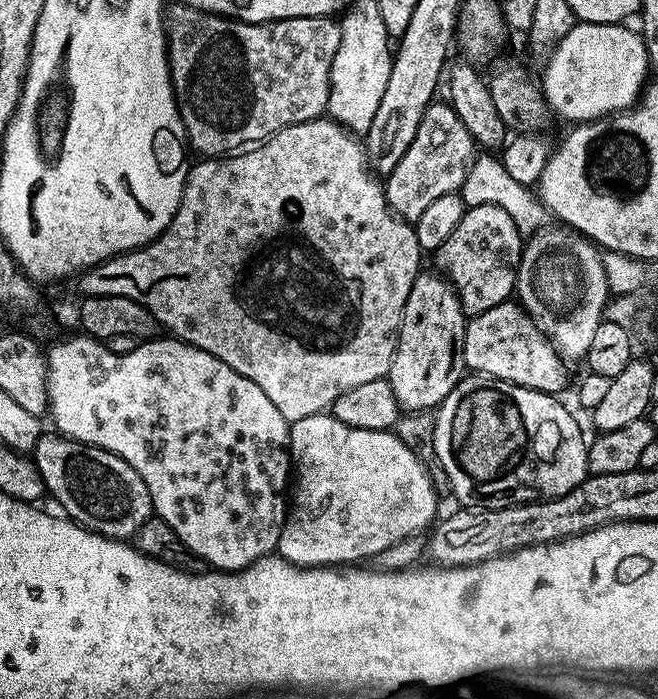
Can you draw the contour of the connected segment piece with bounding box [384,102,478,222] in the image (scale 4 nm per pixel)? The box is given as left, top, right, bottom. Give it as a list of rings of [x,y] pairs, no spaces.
[[[433,102],[426,114],[422,114],[418,134],[414,134],[414,142],[410,142],[410,150],[406,150],[404,164],[408,168],[408,176],[393,174],[387,177],[384,184],[384,196],[392,205],[392,212],[402,220],[415,222],[429,205],[444,194],[459,193],[468,167],[478,152],[478,145],[470,130],[466,130],[462,118],[458,118],[451,103],[440,103]]]

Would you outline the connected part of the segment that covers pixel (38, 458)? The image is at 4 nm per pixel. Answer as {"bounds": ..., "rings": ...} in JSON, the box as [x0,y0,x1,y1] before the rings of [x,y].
{"bounds":[30,430,153,540],"rings":[[[55,430],[45,431],[30,453],[42,478],[47,495],[61,504],[63,515],[82,527],[113,540],[135,537],[153,515],[146,482],[123,458],[104,448],[83,444]]]}

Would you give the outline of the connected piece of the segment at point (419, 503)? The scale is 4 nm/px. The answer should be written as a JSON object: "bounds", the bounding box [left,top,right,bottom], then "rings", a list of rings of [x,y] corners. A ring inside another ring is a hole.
{"bounds":[278,412,438,566],"rings":[[[319,412],[291,421],[290,464],[294,469],[294,491],[284,518],[278,552],[292,564],[346,566],[360,562],[363,556],[374,557],[402,538],[423,533],[423,528],[427,529],[437,519],[438,493],[428,469],[399,440],[395,431],[375,432],[346,426],[346,422],[338,422],[336,416]]]}

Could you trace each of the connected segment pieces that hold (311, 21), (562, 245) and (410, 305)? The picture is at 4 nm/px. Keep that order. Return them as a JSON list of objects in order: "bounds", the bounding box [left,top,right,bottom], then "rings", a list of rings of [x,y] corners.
[{"bounds":[166,7,340,158],"rings":[[[177,7],[176,13],[171,13],[170,23],[166,28],[168,37],[168,65],[172,89],[176,95],[176,105],[184,123],[184,135],[187,143],[196,148],[204,158],[219,158],[225,154],[235,153],[245,146],[255,145],[273,136],[286,126],[294,126],[298,122],[319,120],[327,113],[330,98],[330,70],[334,54],[338,54],[340,41],[340,25],[332,16],[303,16],[289,20],[270,20],[266,24],[251,24],[245,20],[234,20],[230,16],[216,16],[213,12],[199,12],[196,8]]]},{"bounds":[515,226,610,362],"rings":[[[545,226],[527,237],[520,250],[520,265],[516,271],[515,299],[521,308],[531,316],[545,336],[556,347],[560,357],[566,362],[583,361],[590,350],[590,342],[597,332],[600,321],[605,319],[610,303],[610,293],[606,282],[606,270],[597,245],[587,236],[573,232],[567,226]]]},{"bounds":[386,271,466,412],"rings":[[[421,271],[414,278],[414,286],[410,286],[410,298],[406,298],[406,306],[400,323],[400,334],[396,337],[396,353],[390,362],[390,370],[386,377],[390,390],[394,390],[394,398],[404,412],[432,412],[454,390],[454,386],[462,379],[462,356],[464,351],[464,326],[466,313],[456,297],[456,291],[439,271]]]}]

